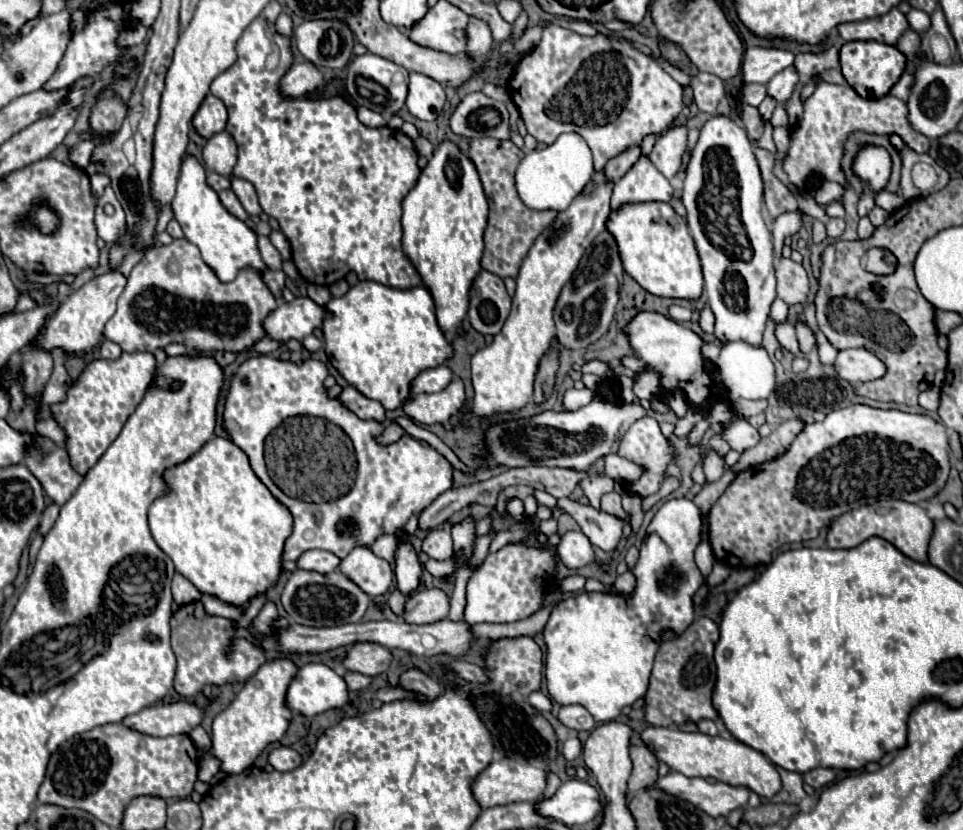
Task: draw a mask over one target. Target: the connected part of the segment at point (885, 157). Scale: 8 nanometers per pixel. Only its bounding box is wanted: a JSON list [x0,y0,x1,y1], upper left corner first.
[852,144,892,216]

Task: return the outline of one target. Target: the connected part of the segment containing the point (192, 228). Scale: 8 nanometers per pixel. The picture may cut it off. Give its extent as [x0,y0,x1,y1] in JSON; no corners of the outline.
[172,156,267,282]

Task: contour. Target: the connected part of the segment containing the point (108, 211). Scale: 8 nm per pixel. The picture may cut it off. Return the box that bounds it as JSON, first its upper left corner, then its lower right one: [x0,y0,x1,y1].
[94,186,126,244]

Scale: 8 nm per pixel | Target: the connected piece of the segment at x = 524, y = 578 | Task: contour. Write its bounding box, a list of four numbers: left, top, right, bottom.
[464,534,560,622]

